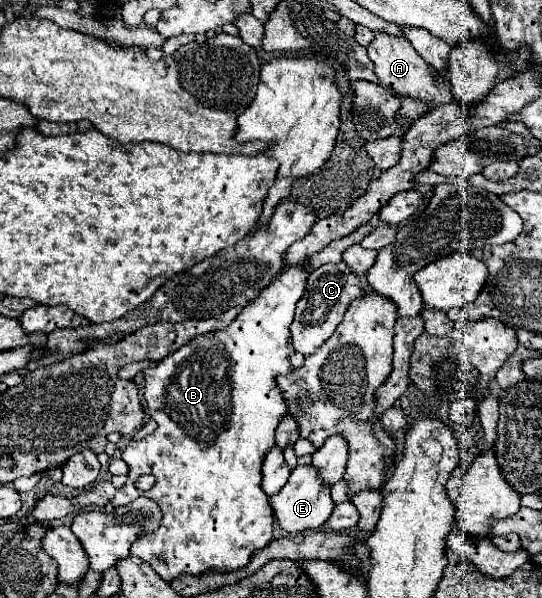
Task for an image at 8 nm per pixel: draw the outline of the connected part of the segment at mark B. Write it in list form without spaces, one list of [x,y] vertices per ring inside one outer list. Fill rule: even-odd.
[[[303,260],[303,264],[295,264],[295,266],[289,266],[285,272],[281,272],[261,294],[259,298],[251,300],[239,314],[237,318],[225,328],[225,330],[215,330],[215,332],[207,332],[207,334],[201,334],[199,338],[193,338],[191,342],[187,342],[185,346],[181,346],[179,350],[175,350],[173,354],[169,354],[167,358],[163,358],[161,362],[157,362],[155,366],[143,370],[143,376],[145,376],[145,400],[147,400],[147,412],[153,420],[157,420],[157,430],[151,432],[149,436],[145,436],[143,440],[131,440],[127,444],[127,448],[123,450],[123,460],[125,464],[129,466],[129,472],[127,472],[127,482],[125,486],[117,488],[117,494],[113,498],[113,508],[121,508],[125,504],[129,504],[131,500],[139,498],[139,496],[145,496],[145,498],[151,498],[153,502],[159,504],[161,512],[163,512],[163,520],[161,520],[161,526],[147,534],[145,538],[137,540],[133,546],[131,546],[131,554],[141,558],[143,562],[147,562],[165,582],[173,582],[175,578],[179,576],[201,576],[205,572],[235,572],[235,570],[241,570],[249,564],[251,556],[255,550],[261,550],[265,548],[271,540],[273,540],[273,510],[269,506],[269,498],[263,494],[261,490],[261,464],[263,464],[263,458],[267,454],[267,450],[271,450],[275,446],[275,428],[277,424],[281,422],[281,418],[287,414],[287,404],[283,400],[283,394],[275,382],[275,378],[279,374],[287,374],[293,366],[289,362],[291,354],[295,352],[293,346],[291,346],[291,332],[289,332],[289,326],[293,322],[293,314],[295,314],[295,306],[297,302],[301,300],[303,292],[305,292],[305,282],[307,282],[307,276],[309,276],[309,260]],[[139,474],[153,474],[155,476],[155,486],[149,490],[149,492],[141,492],[133,486],[135,478],[139,478]]]

